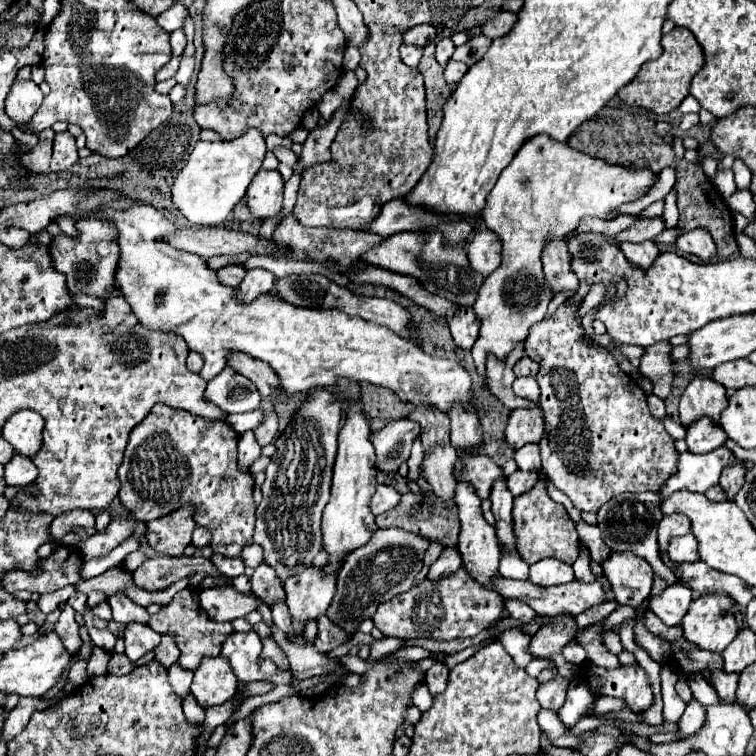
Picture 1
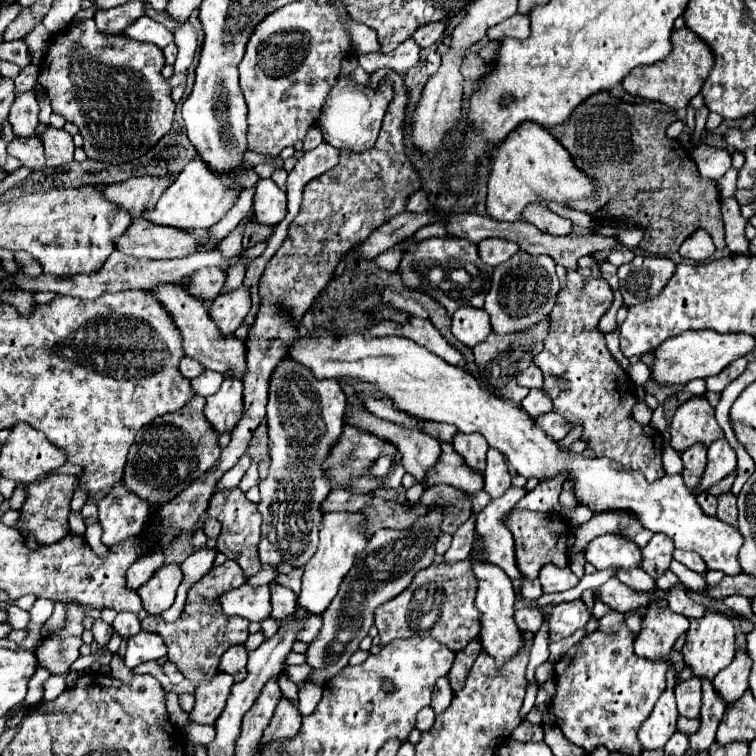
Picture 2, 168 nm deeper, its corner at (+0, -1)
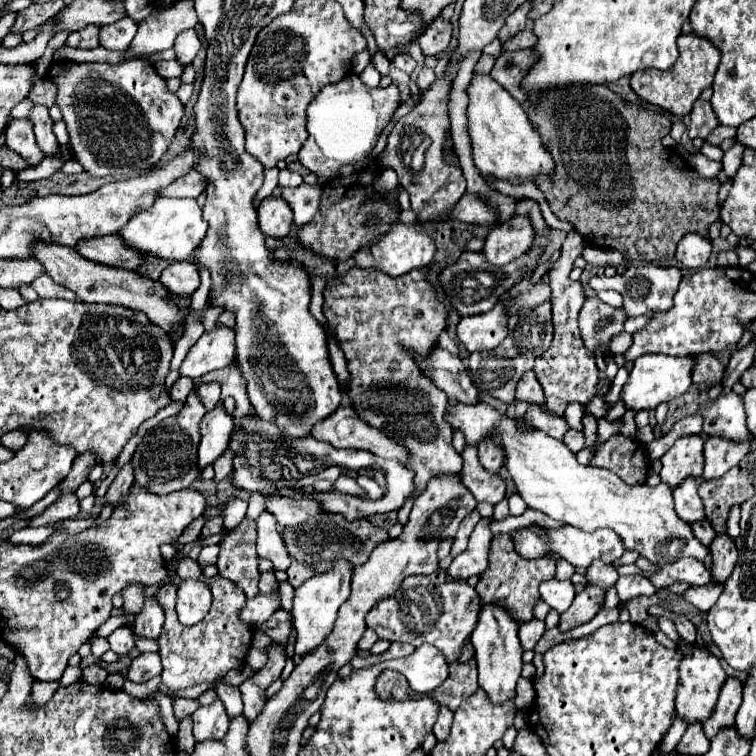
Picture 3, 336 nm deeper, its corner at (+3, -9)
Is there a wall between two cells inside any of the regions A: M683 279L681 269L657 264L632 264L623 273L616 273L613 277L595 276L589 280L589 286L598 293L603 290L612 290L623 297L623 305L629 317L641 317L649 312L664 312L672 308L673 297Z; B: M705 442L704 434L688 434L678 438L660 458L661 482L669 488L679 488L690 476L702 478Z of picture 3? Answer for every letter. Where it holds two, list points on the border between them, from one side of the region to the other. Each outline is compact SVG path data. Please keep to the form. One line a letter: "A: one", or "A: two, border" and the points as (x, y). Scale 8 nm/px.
A: one
B: one

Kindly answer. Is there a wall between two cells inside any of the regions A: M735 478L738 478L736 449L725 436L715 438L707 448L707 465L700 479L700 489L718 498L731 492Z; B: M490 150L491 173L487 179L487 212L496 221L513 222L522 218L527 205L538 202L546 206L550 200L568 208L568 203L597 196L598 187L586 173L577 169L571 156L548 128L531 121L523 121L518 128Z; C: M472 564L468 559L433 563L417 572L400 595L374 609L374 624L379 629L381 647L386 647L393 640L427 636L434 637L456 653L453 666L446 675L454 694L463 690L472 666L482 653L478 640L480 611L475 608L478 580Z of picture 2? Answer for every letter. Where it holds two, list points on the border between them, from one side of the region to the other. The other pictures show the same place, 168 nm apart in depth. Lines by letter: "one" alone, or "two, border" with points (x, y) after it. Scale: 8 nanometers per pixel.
A: two, border (737, 470), (729, 472), (706, 491)
B: one
C: two, border (477, 638), (475, 637), (471, 640), (456, 654)

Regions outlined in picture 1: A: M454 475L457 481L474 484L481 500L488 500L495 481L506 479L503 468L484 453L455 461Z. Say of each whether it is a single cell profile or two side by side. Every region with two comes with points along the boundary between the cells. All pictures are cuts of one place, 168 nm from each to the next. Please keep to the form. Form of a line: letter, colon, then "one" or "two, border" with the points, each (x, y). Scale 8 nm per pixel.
A: one

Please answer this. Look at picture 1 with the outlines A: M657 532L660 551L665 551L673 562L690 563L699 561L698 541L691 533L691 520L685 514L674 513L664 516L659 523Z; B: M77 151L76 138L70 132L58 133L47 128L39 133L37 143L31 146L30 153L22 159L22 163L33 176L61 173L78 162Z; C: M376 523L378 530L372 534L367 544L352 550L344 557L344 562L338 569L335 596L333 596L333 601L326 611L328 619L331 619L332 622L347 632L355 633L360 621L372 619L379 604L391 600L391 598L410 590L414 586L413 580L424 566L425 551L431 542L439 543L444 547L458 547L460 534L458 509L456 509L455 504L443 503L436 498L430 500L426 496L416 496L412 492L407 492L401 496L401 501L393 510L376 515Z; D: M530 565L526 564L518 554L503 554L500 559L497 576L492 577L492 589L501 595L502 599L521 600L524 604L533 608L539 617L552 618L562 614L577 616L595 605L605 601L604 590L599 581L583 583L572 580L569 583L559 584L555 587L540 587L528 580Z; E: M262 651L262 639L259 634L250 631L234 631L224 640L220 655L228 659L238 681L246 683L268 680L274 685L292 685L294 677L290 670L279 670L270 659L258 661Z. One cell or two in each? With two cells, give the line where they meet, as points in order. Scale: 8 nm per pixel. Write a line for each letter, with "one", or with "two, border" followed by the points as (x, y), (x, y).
A: two, border (690, 533), (675, 535), (668, 542), (666, 551)
B: two, border (57, 132), (52, 140), (51, 157), (49, 160), (49, 169), (52, 172)
C: two, border (378, 529), (395, 526), (421, 535), (430, 542)
D: two, border (498, 573), (514, 579), (527, 579)
E: one

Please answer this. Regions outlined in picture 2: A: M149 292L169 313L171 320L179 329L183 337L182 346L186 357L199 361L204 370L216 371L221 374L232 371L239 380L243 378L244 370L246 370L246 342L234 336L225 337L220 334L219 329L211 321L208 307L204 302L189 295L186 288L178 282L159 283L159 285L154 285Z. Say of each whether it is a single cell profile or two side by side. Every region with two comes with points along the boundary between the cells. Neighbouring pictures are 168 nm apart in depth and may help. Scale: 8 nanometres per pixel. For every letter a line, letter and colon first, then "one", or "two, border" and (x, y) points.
A: one

